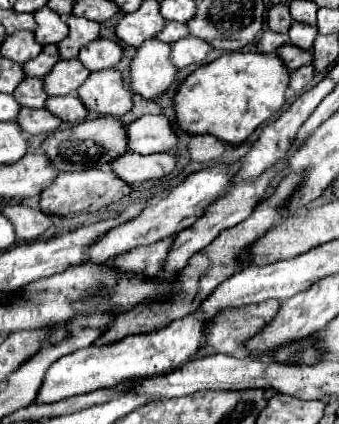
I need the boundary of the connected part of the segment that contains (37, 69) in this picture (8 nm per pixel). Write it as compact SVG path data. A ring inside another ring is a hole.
M46 44L44 52L40 56L36 56L30 62L24 64L24 70L26 70L28 76L40 76L42 78L42 76L46 76L54 68L54 64L58 60L60 60L58 58L58 46L56 44Z

